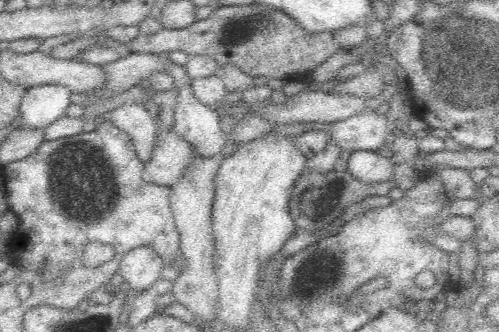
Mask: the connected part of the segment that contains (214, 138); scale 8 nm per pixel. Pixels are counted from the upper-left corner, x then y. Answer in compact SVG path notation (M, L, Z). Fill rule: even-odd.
M190 83L176 90L178 101L172 110L174 132L190 141L202 158L212 158L221 153L228 142L220 128L217 110L201 104L194 97Z

